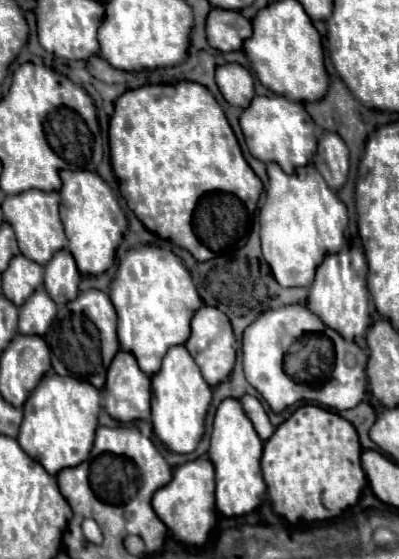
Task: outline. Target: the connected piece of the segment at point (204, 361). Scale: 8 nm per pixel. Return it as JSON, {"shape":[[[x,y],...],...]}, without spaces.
{"shape":[[[203,305],[193,315],[193,319],[191,319],[191,337],[185,343],[185,347],[191,353],[191,357],[195,359],[195,363],[199,365],[203,379],[211,387],[219,385],[221,381],[225,381],[231,375],[233,365],[235,365],[235,335],[233,335],[233,327],[231,327],[227,315],[221,313],[219,309]]]}

